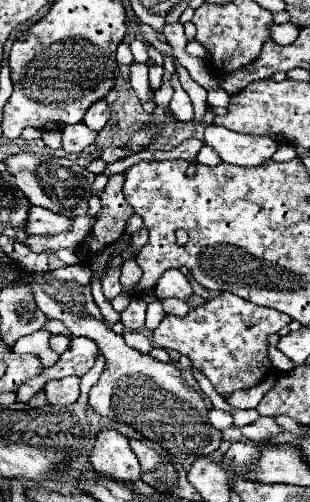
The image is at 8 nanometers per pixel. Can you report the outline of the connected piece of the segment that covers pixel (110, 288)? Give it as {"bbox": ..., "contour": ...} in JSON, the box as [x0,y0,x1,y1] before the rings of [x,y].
{"bbox":[101,256,123,300],"contour":[[[111,256],[111,260],[109,260],[109,272],[107,272],[107,276],[103,278],[103,284],[101,284],[101,288],[103,288],[103,296],[107,298],[107,300],[113,300],[117,294],[121,294],[123,292],[123,288],[121,288],[121,282],[119,282],[119,268],[121,268],[121,256]]]}

